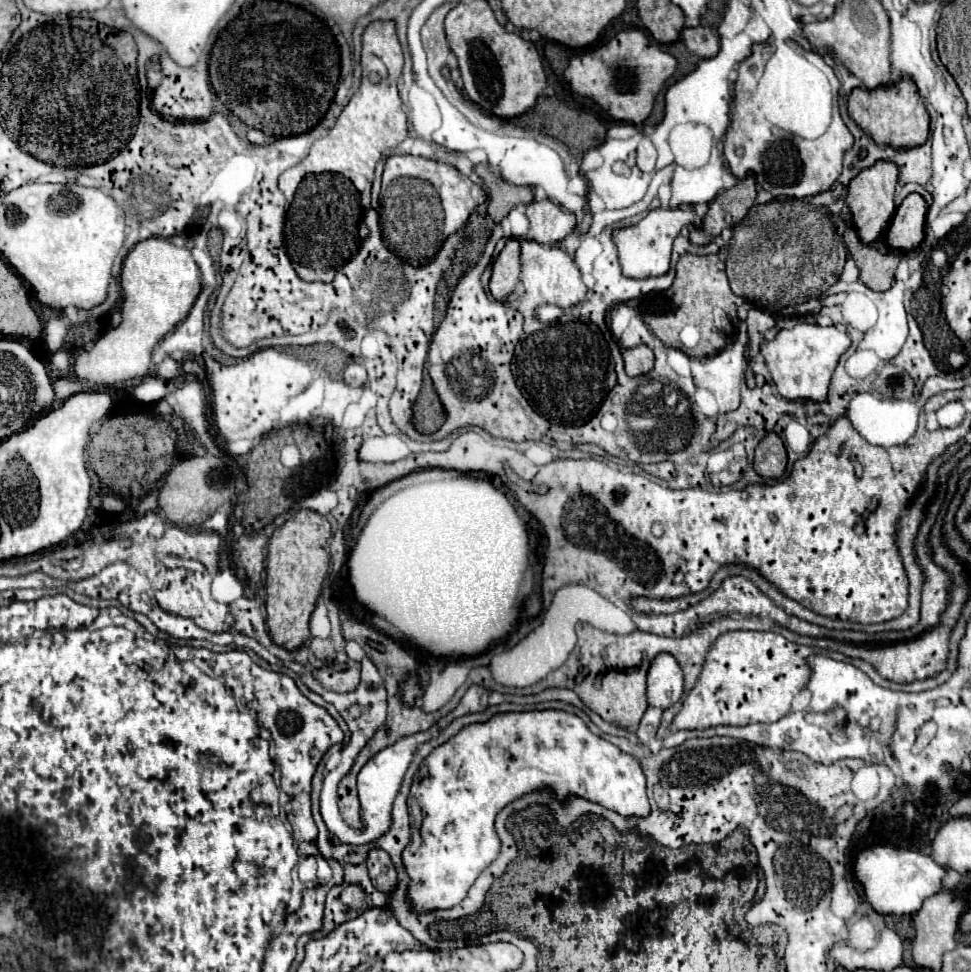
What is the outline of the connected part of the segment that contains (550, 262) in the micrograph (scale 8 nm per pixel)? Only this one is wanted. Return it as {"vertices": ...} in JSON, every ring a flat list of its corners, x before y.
{"vertices":[[521,240,521,282,525,286,525,296,517,302,513,302,513,308,517,308,525,318,525,330,533,330,537,326,537,320,533,318,533,312,537,306,552,304,566,309,581,300,585,300,585,284,581,280,581,274,573,262,573,258,557,248,557,246,543,246,539,242]]}

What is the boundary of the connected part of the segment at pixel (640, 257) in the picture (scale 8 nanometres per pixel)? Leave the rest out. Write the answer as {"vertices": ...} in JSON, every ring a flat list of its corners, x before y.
{"vertices":[[655,208,641,222,637,222,633,226,627,226,627,228,621,228,621,230,615,230,613,232,613,242,619,248,619,260,621,260,623,274,627,278,635,278,635,280,667,274,673,240,679,236,679,232,685,224,693,222,693,218,697,218,697,214,689,208,687,210]]}

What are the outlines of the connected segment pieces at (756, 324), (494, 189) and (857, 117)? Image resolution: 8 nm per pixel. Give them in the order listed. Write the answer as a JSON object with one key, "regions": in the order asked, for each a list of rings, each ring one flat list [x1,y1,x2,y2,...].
{"regions":[[[751,308,745,322,749,328,749,356,753,358,759,352,759,346,763,342,763,334,775,326,775,320,771,314,761,312,757,308]],[[477,164,475,172,481,176,481,180,487,186,489,192,489,206,487,212,495,222,501,222,509,210,513,210,519,204,531,204,533,202,533,190,527,186,513,186,495,174,489,172,487,164]],[[899,80,893,86,875,90,853,88,847,106,849,106,849,116,879,146,915,148,929,138,929,112,923,104,923,98,917,92,917,86,911,80]]]}

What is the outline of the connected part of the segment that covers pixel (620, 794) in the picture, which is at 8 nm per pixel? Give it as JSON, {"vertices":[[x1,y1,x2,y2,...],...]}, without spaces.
{"vertices":[[563,710,505,712,481,724,469,724,449,742,435,748,413,778,411,798,417,800,423,812,421,844,419,848,407,848,403,852,403,862,411,878,409,900,413,908,417,912,431,912,457,906,475,878,499,856,501,842,493,826,497,812,539,788,553,788,561,800,569,794,581,796,621,816,647,816,651,810,645,794,645,774,639,762,611,742,591,734,585,722,575,714]]}

